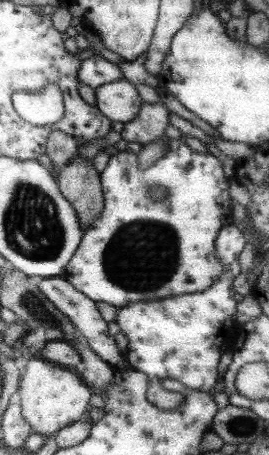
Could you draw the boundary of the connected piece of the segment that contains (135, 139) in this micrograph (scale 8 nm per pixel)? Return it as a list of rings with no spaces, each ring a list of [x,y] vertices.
[[[143,101],[136,118],[117,126],[117,129],[120,139],[127,144],[132,142],[144,146],[164,136],[164,128],[168,123],[169,112],[164,105],[161,106],[160,102],[149,104]]]

